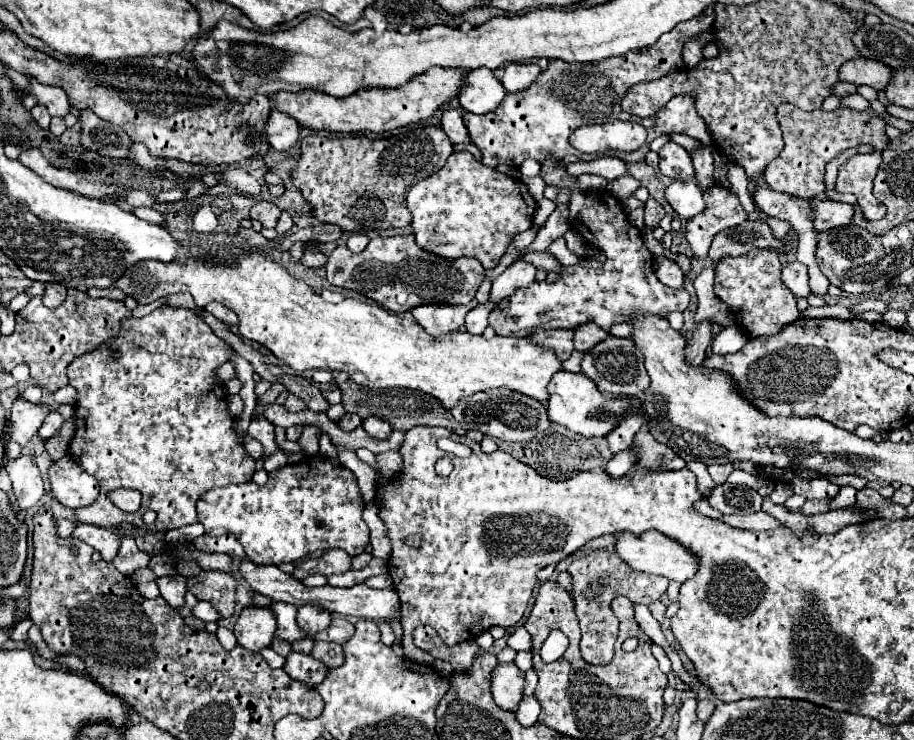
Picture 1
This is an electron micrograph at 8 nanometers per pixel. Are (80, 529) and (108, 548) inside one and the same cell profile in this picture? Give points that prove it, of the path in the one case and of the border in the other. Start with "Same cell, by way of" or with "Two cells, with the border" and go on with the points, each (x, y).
Same cell, by way of (96, 535)

